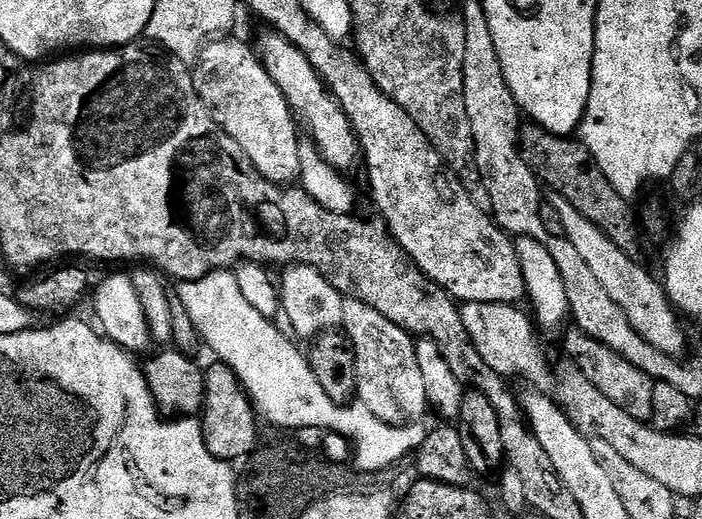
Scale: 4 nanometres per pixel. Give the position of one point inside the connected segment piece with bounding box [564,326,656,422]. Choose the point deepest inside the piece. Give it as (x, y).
(630, 389)

